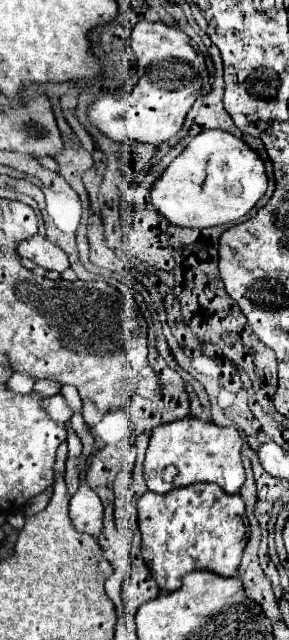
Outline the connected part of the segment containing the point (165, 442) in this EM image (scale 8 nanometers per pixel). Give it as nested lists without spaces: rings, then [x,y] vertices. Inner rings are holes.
[[[186,417],[180,421],[160,425],[156,427],[156,431],[152,431],[144,459],[146,485],[154,493],[168,493],[173,488],[194,483],[216,483],[222,487],[224,493],[236,495],[244,485],[240,447],[242,439],[234,427],[220,427],[214,423],[200,421],[196,417]],[[162,478],[167,483],[164,483]]]

